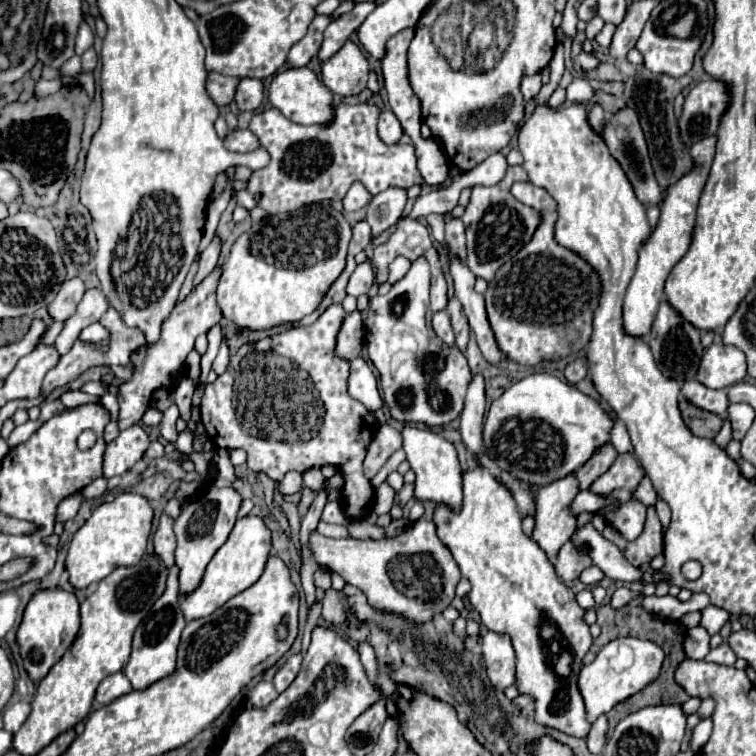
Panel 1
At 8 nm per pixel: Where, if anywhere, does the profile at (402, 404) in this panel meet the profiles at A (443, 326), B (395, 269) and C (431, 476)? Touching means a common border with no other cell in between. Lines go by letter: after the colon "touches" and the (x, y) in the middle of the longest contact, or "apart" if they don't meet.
A: touches (438, 335)
B: touches (404, 274)
C: touches (419, 425)

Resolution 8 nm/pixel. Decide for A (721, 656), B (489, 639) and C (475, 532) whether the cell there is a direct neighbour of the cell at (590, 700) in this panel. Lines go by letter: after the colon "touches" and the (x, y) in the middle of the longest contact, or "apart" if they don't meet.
A: apart
B: apart
C: touches (581, 696)

